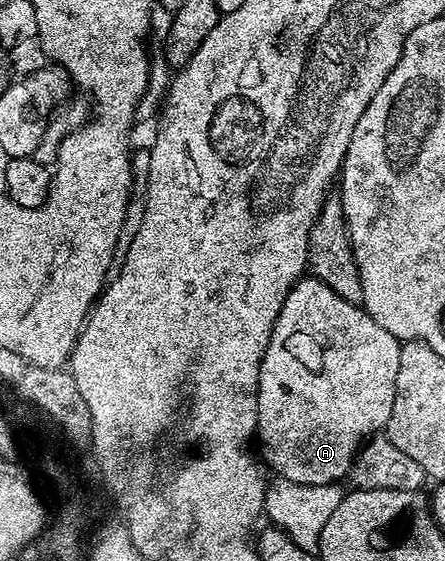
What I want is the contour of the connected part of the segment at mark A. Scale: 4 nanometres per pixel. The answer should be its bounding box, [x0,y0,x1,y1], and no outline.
[256,274,402,484]

